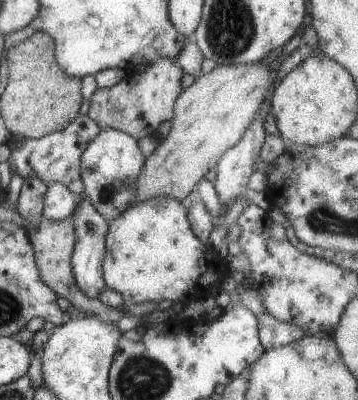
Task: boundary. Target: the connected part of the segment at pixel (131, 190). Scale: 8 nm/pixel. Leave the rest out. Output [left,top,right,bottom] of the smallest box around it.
[80,130,146,222]

